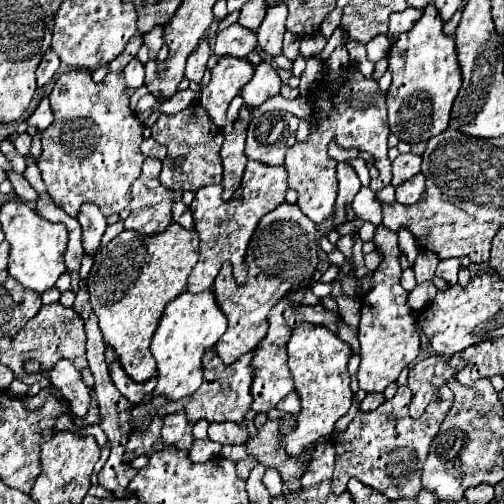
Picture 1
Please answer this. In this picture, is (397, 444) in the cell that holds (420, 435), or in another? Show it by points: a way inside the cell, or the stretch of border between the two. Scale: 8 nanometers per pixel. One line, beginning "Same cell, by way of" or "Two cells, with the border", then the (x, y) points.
Same cell, by way of (409, 437)

